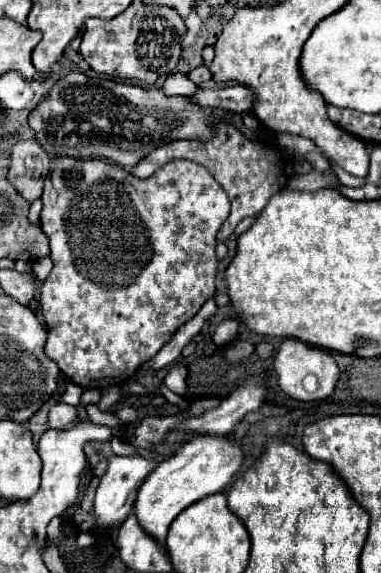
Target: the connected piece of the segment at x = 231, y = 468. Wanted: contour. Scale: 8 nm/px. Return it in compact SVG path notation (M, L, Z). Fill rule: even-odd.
M194 436L186 442L180 452L170 456L168 460L160 462L140 484L138 496L134 502L134 514L140 526L156 538L157 542L165 548L168 528L172 520L190 504L202 500L204 496L222 492L236 472L244 464L242 444L232 436Z

